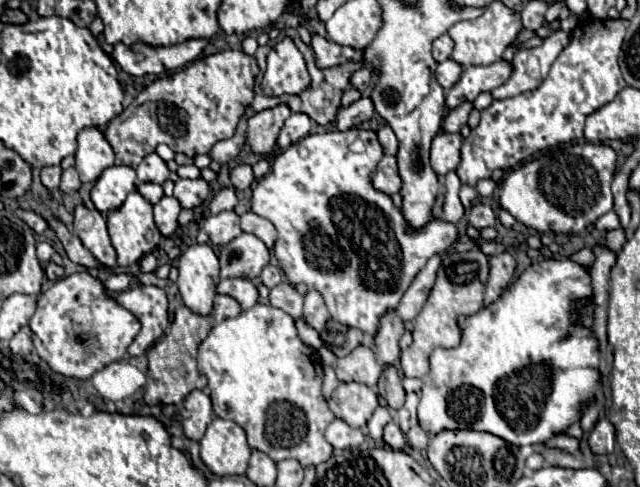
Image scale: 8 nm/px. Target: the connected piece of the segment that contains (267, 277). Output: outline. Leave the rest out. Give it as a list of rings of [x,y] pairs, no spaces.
[[[266,266],[264,270],[262,270],[262,284],[264,286],[268,286],[268,288],[274,288],[276,284],[280,284],[282,282],[282,272],[278,270],[278,268],[274,268],[274,266]]]

